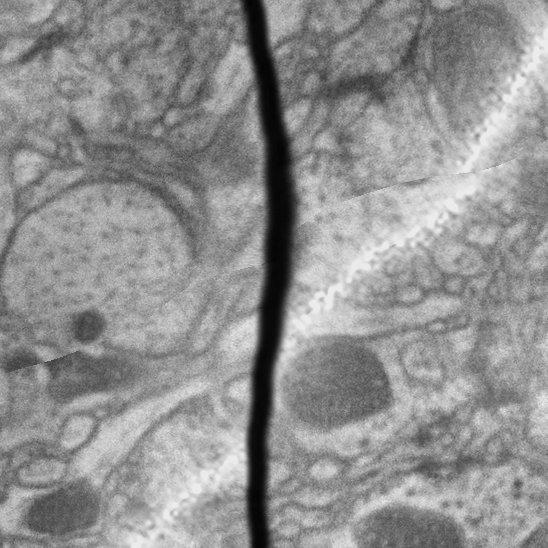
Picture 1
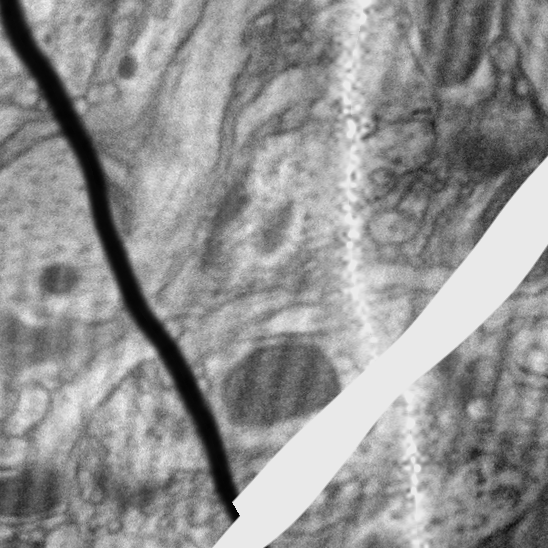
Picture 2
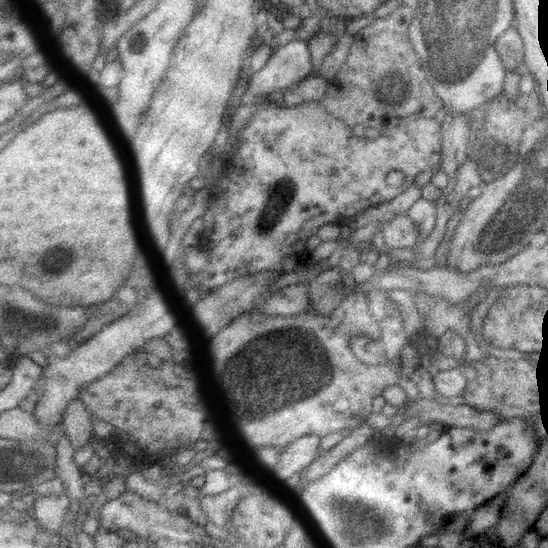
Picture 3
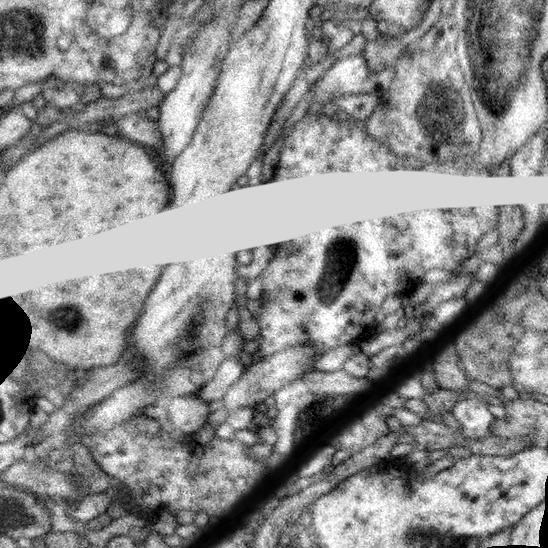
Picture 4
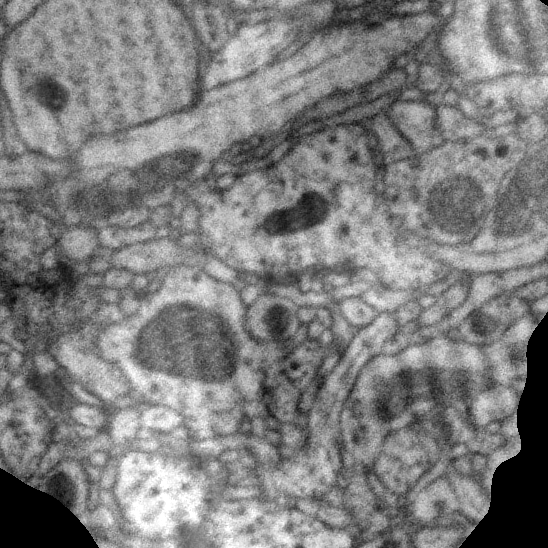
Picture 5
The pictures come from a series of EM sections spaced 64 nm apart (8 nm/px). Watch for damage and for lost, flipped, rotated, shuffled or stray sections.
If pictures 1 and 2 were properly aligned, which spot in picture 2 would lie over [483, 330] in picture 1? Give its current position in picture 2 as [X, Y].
[418, 297]

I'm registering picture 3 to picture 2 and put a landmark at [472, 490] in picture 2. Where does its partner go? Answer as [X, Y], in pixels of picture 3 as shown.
[446, 464]

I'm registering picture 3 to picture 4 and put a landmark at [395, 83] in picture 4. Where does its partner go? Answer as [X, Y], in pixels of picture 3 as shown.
[343, 66]

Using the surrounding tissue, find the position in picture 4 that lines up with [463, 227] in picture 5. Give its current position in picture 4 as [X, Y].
[463, 128]

